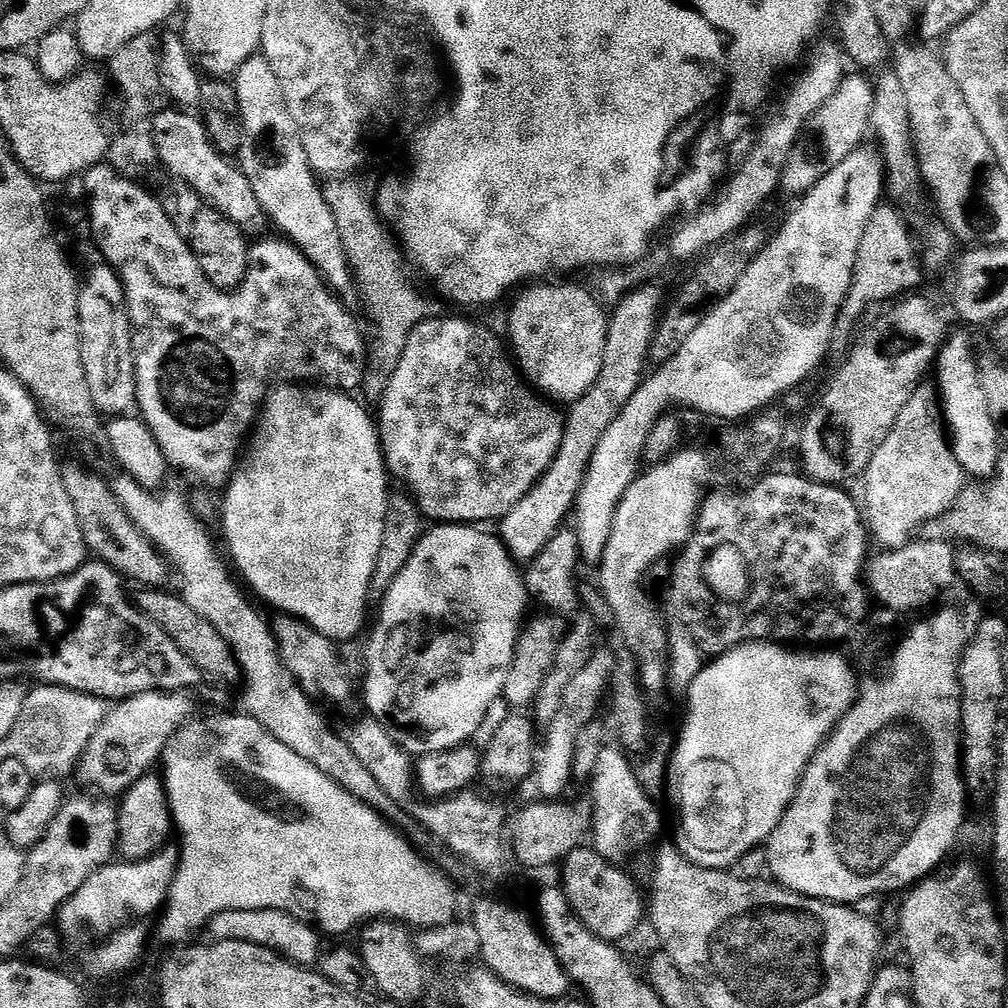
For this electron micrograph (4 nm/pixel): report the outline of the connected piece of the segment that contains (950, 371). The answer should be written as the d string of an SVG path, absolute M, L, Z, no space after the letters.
M964 330L953 331L936 355L934 387L940 393L944 426L958 466L964 468L965 477L976 482L988 482L996 473L1002 451L1000 428L990 414L990 406L986 406L978 355L972 349L972 340L966 333L959 331Z

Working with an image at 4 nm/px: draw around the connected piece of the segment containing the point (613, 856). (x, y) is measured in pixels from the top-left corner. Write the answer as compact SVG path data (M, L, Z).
M617 745L604 746L590 783L590 803L593 810L590 842L593 851L614 865L623 865L630 856L648 847L659 836L662 830L662 814L655 805L655 799L647 795L639 784L633 763Z

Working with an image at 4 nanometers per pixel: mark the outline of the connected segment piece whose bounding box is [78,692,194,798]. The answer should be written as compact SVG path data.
M147 692L131 696L129 700L113 703L107 709L107 716L101 723L99 730L90 738L89 744L84 750L78 763L80 780L89 784L89 789L95 790L105 798L120 798L127 792L134 782L138 782L143 776L153 771L152 763L159 761L164 752L165 745L171 740L173 734L183 724L193 719L191 695L182 692Z

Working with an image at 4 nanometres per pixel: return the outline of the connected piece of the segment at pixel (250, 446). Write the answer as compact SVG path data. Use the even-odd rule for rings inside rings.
M281 384L273 388L224 496L227 555L230 560L232 555L239 579L252 587L251 595L277 608L277 613L299 616L337 642L343 641L343 636L358 635L364 628L390 495L390 476L384 467L377 425L352 399L356 398L323 386Z

